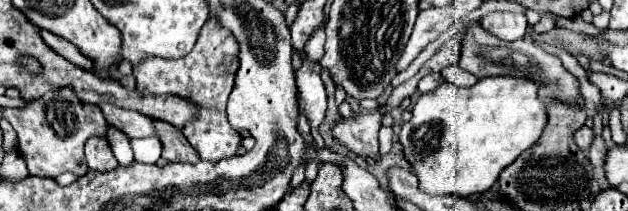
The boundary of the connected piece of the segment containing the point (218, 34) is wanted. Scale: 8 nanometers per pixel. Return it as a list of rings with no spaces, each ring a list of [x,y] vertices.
[[[209,17],[203,25],[201,35],[189,55],[183,59],[147,59],[141,65],[133,67],[133,77],[137,81],[137,91],[141,95],[177,95],[199,107],[199,113],[193,121],[185,123],[183,135],[197,151],[203,161],[219,161],[223,157],[233,157],[235,149],[241,143],[241,135],[227,123],[225,105],[233,89],[233,79],[239,69],[239,45],[229,29],[225,29],[217,17]]]

